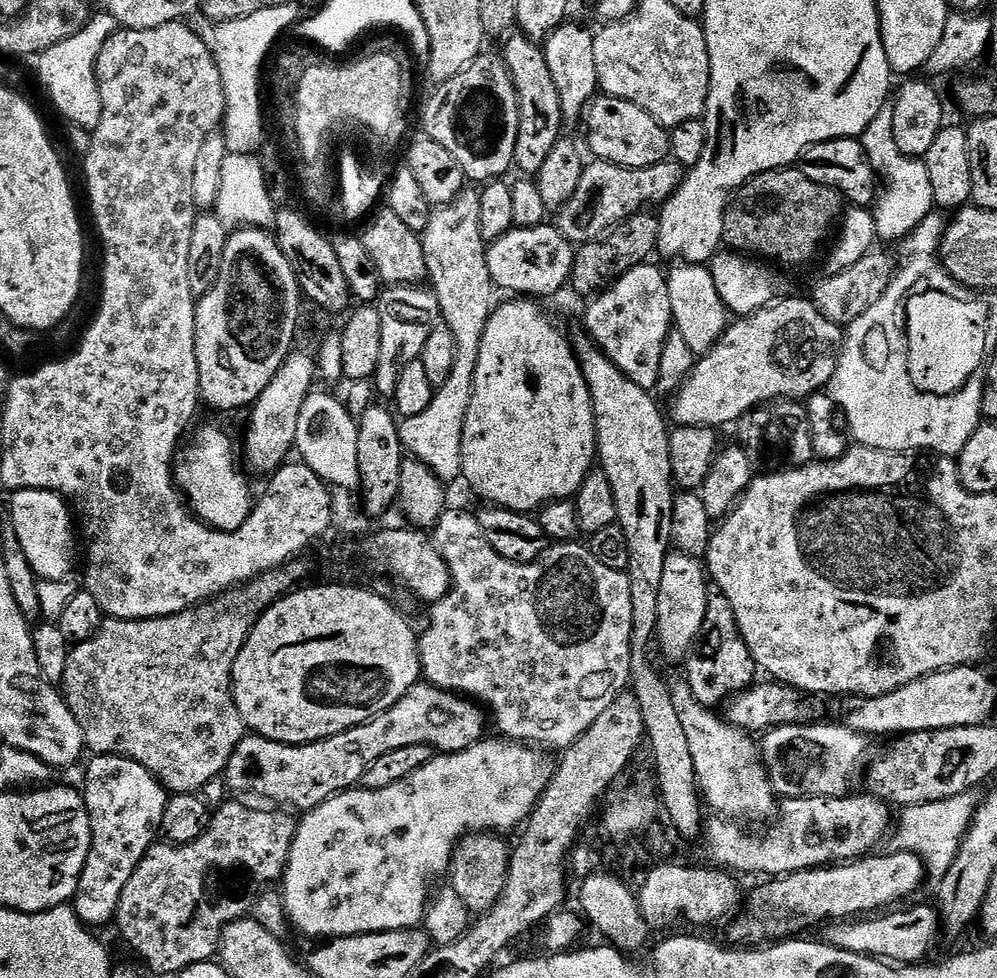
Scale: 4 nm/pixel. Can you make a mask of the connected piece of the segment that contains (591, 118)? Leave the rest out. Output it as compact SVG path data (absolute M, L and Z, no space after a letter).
M603 94L593 96L584 110L583 124L588 131L588 148L595 159L623 168L649 168L671 157L672 138L669 129L659 124L646 110L642 110L642 106L626 102L626 98Z

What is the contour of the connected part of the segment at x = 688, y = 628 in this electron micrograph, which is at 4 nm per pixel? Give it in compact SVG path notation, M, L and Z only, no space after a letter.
M679 550L669 551L666 570L662 570L662 587L658 589L658 644L668 656L687 657L692 643L706 618L710 580L706 568L695 555Z

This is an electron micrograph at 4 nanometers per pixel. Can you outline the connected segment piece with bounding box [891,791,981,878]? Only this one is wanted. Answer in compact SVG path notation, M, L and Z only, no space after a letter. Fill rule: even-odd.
M975 791L963 792L954 798L946 798L942 802L926 802L918 806L904 808L899 813L898 823L891 837L893 849L902 852L913 852L924 859L925 865L930 869L933 877L939 878L947 874L954 858L964 841L965 834L972 824L972 819L979 806L981 797ZM896 832L896 837L895 836Z

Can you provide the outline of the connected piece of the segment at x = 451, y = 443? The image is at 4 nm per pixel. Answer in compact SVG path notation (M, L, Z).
M465 187L464 191L458 193L448 204L439 205L433 211L426 230L422 234L424 243L426 266L428 267L427 279L432 280L430 291L436 296L440 307L442 322L450 330L454 338L454 364L450 366L450 374L442 386L435 389L432 401L426 410L413 416L405 416L399 421L400 440L405 449L415 459L426 462L430 470L439 480L451 482L460 480L464 463L462 462L462 430L466 422L466 410L470 404L472 391L474 390L474 374L478 368L478 354L480 353L480 342L482 334L486 330L486 322L492 317L494 303L492 304L492 290L494 283L487 265L487 247L484 236L479 230L479 206L480 192L475 187Z

